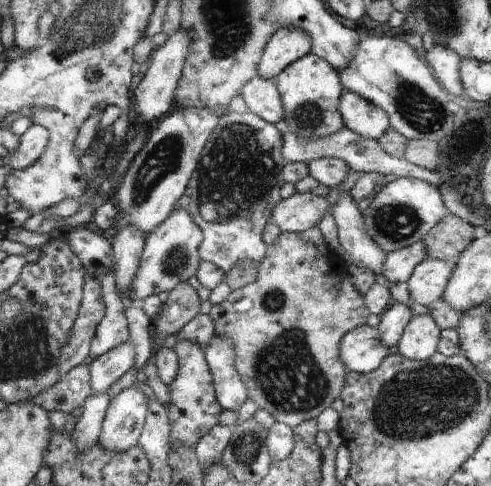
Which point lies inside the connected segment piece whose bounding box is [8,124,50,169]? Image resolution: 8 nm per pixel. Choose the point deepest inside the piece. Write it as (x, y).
(33, 144)

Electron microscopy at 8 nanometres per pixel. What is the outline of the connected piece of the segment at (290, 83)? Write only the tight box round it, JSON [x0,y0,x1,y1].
[271,53,344,140]

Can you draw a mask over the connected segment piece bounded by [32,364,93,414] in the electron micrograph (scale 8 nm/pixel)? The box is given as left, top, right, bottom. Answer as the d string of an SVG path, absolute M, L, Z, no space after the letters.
M76 366L55 386L32 399L39 406L50 411L63 411L71 414L93 393L90 366Z

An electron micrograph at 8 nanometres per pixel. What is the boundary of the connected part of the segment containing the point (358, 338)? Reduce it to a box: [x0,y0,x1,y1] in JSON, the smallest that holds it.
[337,324,391,374]

